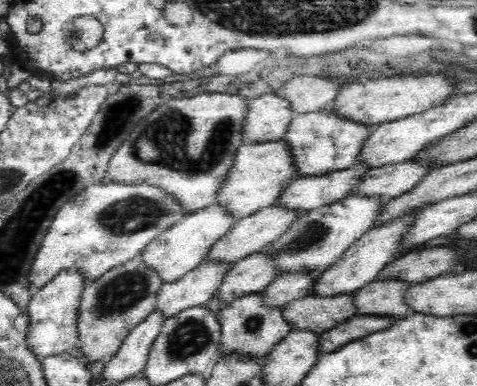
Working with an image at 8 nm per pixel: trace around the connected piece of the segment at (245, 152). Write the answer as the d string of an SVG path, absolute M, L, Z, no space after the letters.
M245 142L237 147L233 164L230 165L230 169L218 189L213 206L222 207L230 218L240 219L251 216L262 208L275 205L285 186L295 178L299 178L299 175L295 174L290 151L283 146L282 142Z

